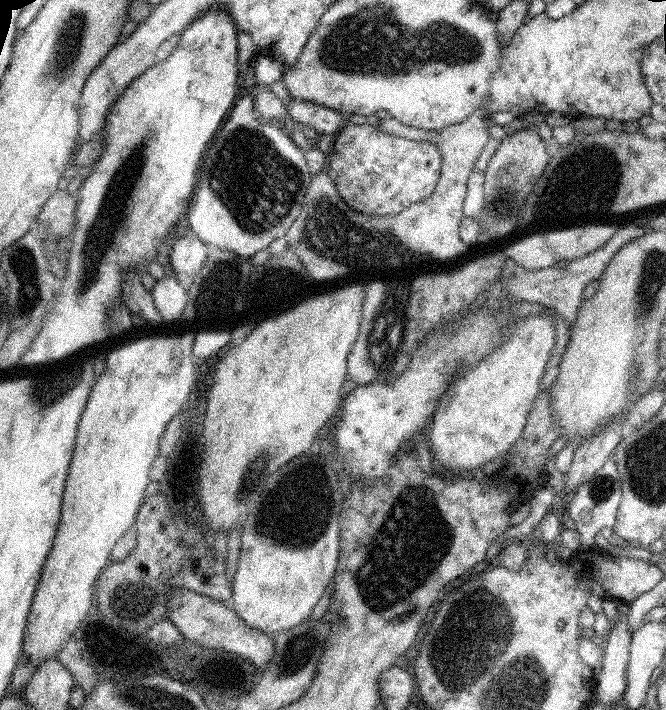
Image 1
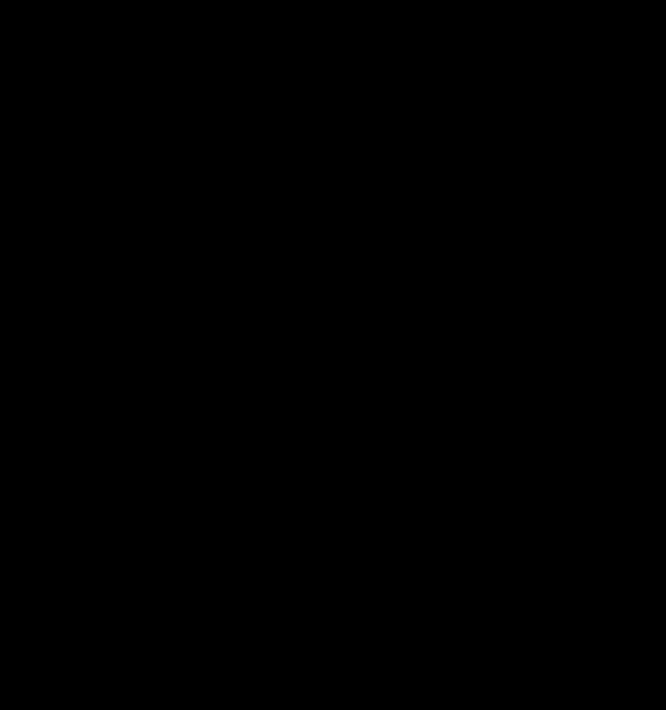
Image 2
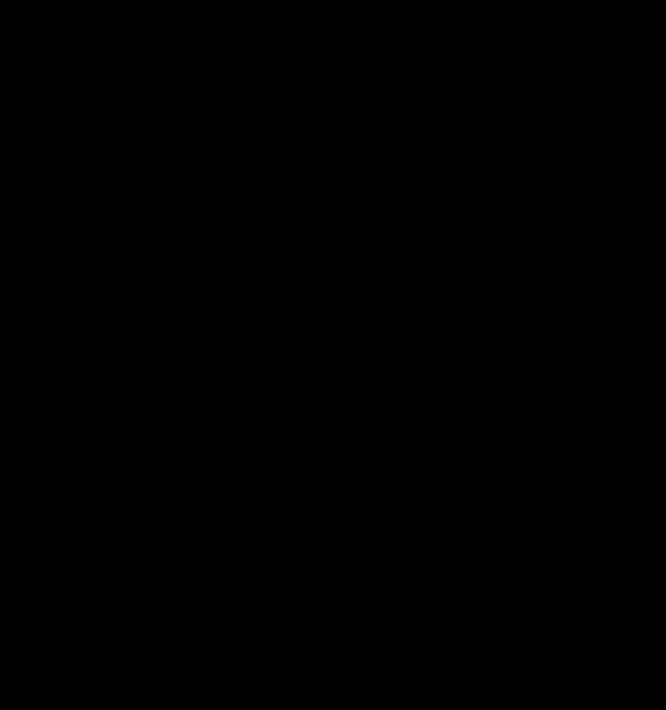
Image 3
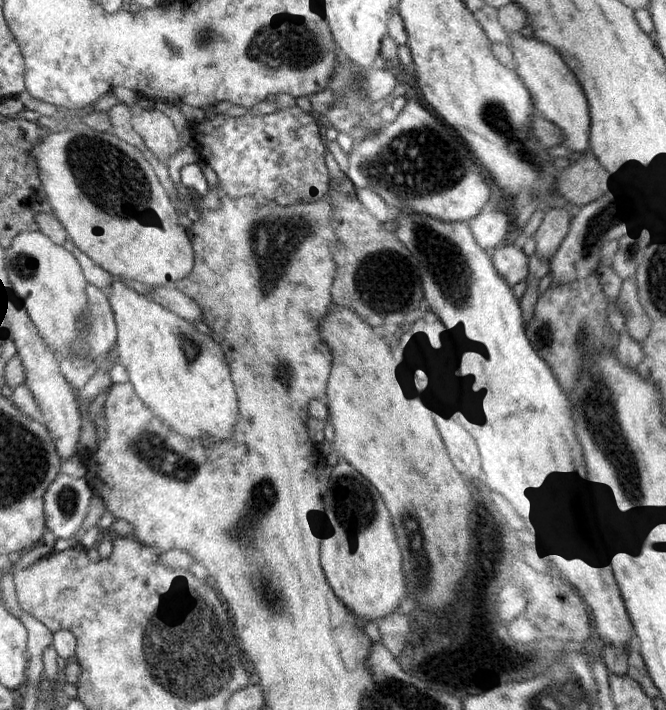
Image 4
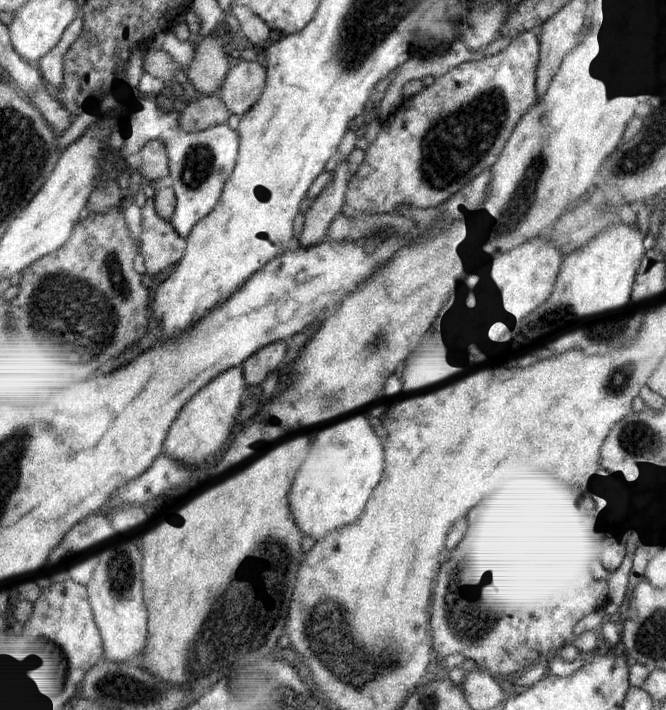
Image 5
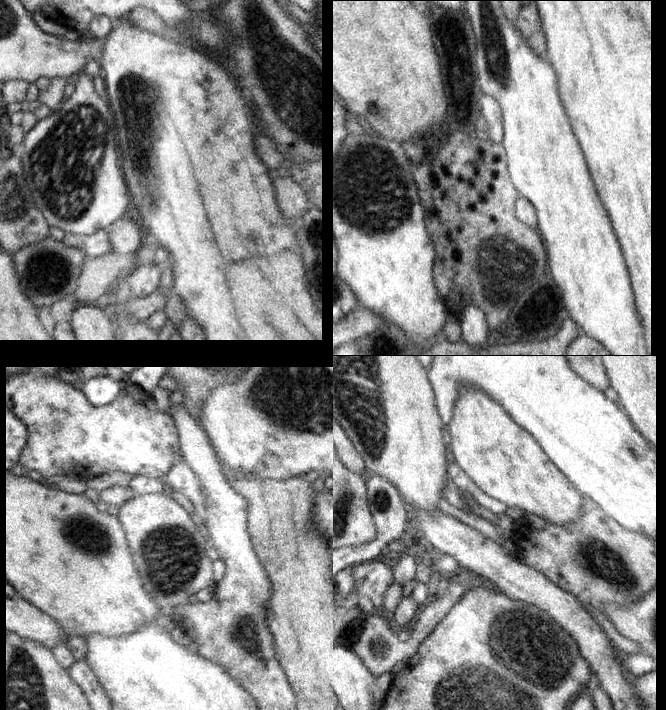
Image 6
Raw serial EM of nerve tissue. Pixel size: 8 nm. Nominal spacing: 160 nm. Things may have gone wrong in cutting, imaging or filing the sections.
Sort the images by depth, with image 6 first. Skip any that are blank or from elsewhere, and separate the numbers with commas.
6, 1, 4, 5

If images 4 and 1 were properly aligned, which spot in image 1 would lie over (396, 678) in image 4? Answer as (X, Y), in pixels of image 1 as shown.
(261, 675)

